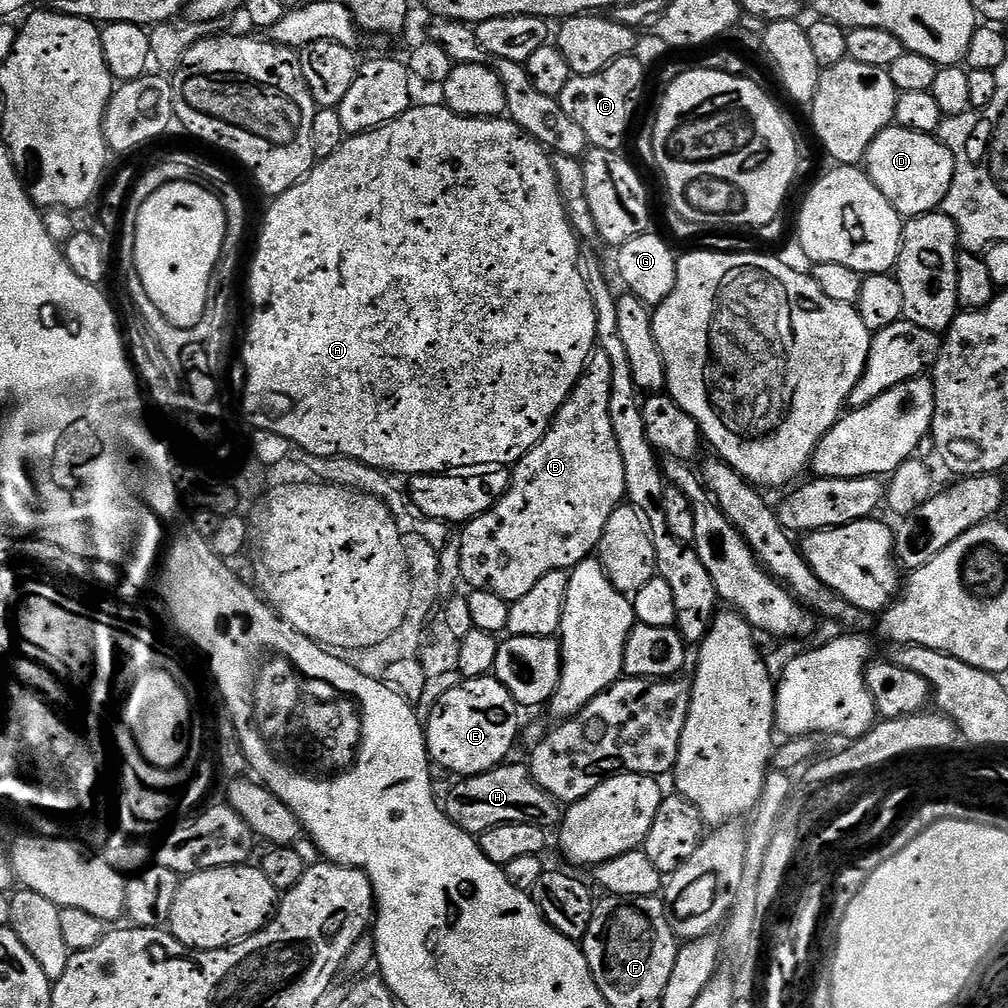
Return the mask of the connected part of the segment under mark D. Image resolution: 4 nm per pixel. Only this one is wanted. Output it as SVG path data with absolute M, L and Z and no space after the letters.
M889 126L870 142L866 157L868 176L882 190L901 217L925 216L943 205L956 173L954 154L935 135Z

